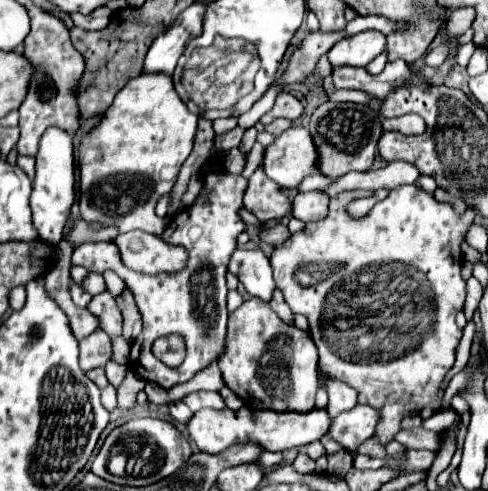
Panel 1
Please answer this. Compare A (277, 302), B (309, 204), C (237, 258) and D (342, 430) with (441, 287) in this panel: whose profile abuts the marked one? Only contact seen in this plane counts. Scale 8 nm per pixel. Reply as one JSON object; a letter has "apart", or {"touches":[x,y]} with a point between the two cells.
{"A":{"touches":[285,300]},"B":{"touches":[325,216]},"C":{"touches":[272,273]},"D":{"touches":[372,408]}}

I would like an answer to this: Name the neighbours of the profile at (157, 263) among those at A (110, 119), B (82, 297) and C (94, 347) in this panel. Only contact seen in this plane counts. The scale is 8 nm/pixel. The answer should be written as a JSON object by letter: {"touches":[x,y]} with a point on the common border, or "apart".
{"A":{"touches":[141,231]},"B":"apart","C":"apart"}

